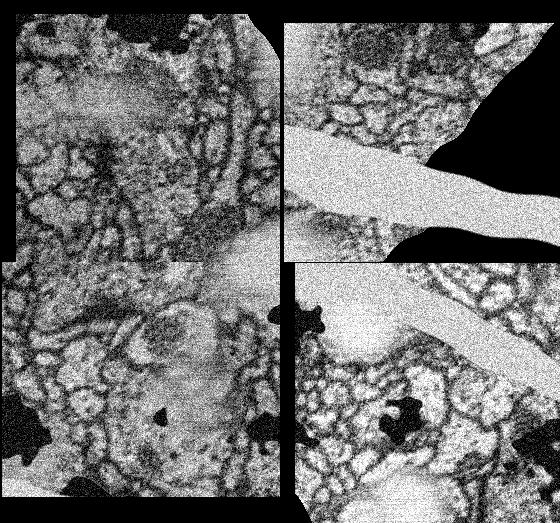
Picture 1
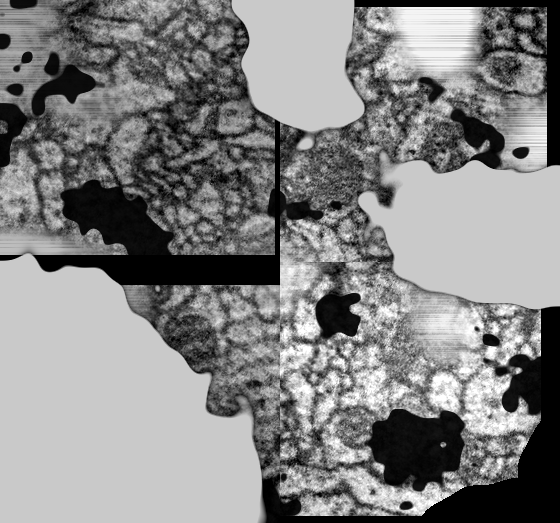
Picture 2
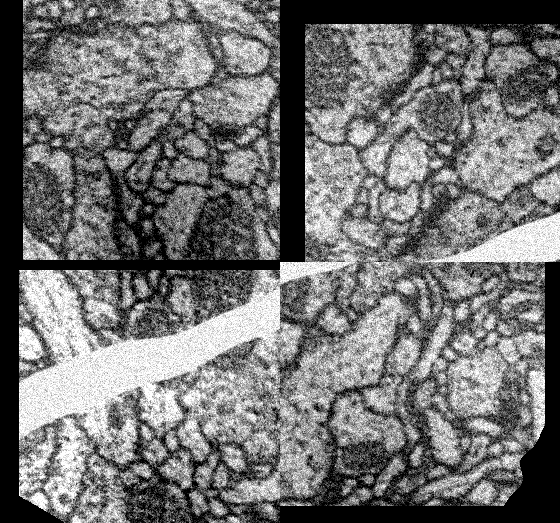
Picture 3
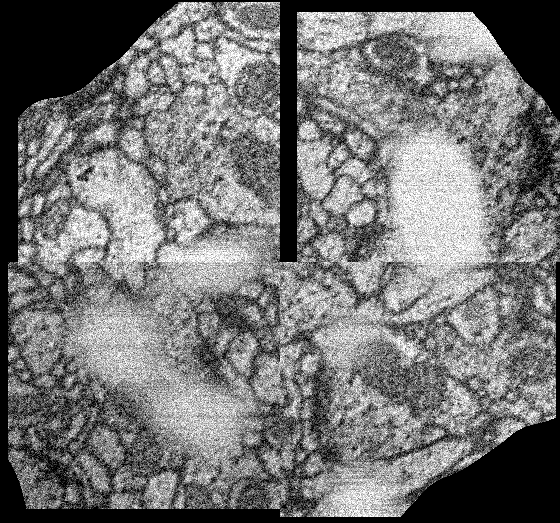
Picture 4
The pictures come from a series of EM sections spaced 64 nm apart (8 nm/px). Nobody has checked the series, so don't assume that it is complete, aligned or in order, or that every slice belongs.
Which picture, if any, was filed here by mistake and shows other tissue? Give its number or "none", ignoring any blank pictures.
none

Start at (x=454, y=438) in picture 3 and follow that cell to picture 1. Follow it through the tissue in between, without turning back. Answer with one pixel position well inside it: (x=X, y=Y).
(x=359, y=516)

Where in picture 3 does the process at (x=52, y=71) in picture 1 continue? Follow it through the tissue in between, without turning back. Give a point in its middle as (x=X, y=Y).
(x=151, y=125)

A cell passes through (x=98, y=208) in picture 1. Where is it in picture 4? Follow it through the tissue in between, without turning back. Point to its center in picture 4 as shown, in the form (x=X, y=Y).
(x=307, y=130)

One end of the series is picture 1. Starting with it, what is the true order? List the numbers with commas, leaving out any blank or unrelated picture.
1, 2, 4, 3

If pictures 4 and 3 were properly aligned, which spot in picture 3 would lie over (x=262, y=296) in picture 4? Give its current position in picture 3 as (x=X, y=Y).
(x=345, y=213)

